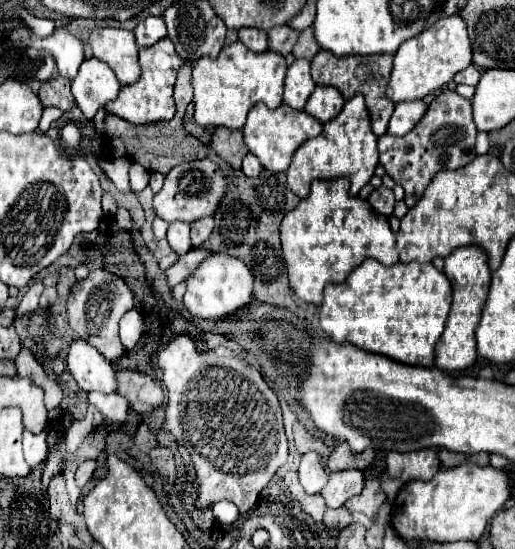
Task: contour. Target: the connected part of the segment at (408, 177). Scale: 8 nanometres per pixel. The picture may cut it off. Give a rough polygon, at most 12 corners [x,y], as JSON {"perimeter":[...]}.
{"perimeter":[[451,89],[379,163],[419,201],[437,171],[475,159],[471,101]]}

